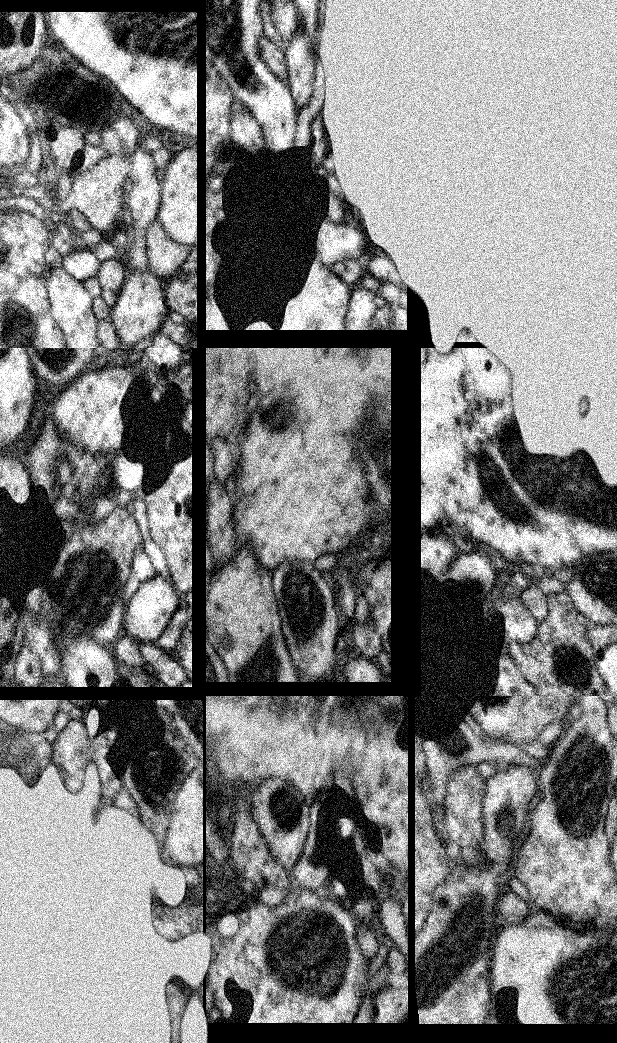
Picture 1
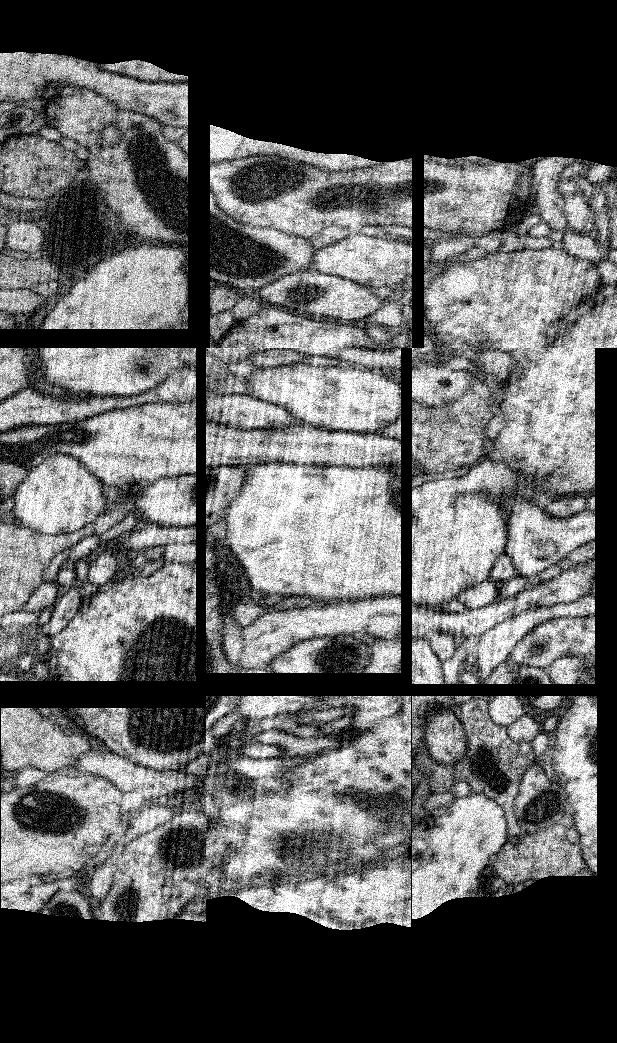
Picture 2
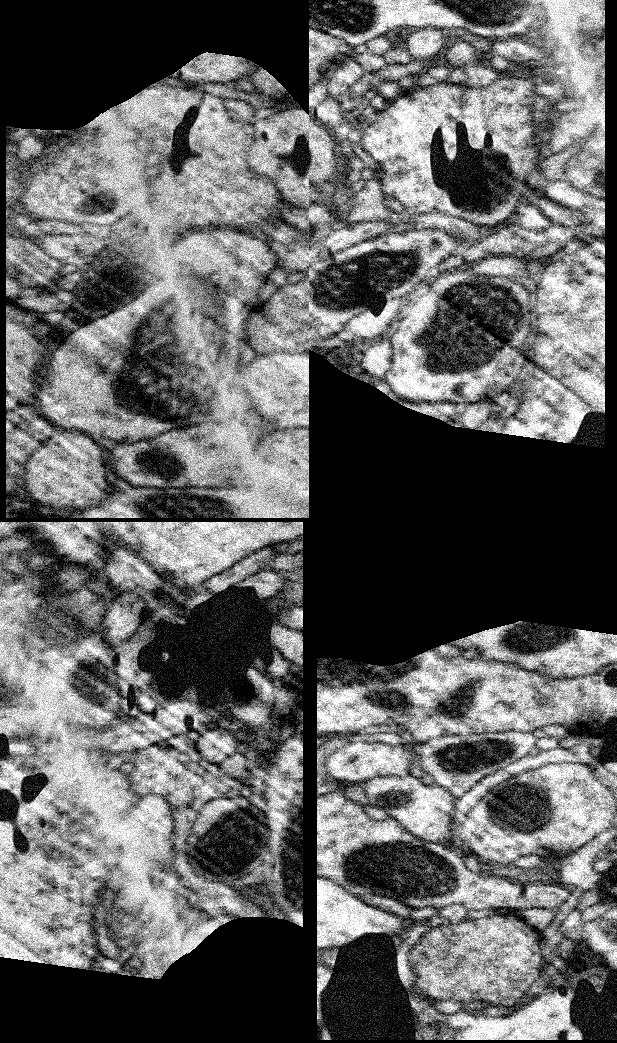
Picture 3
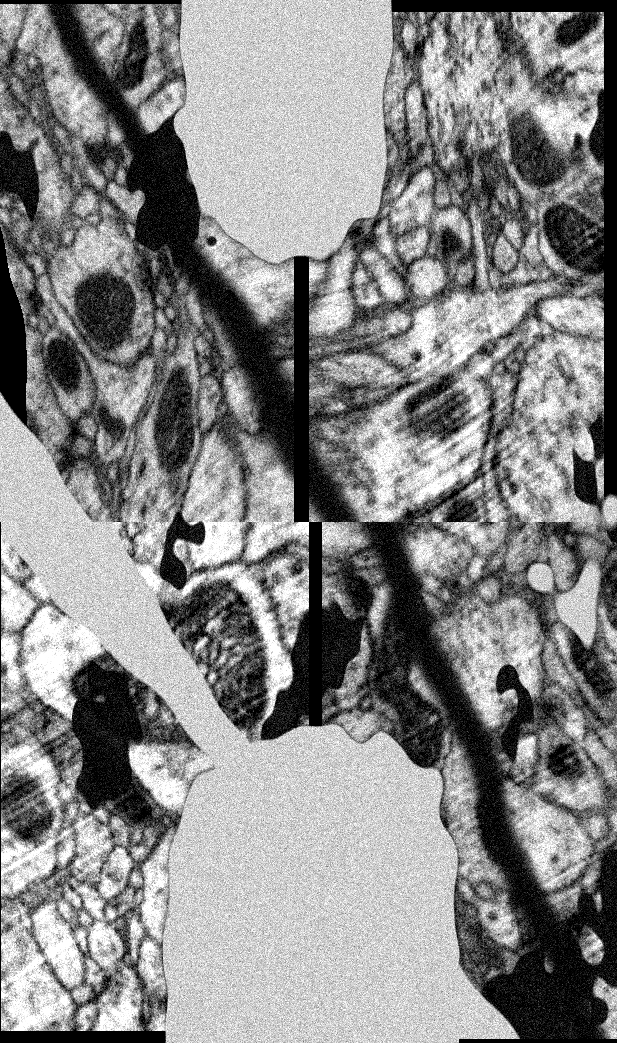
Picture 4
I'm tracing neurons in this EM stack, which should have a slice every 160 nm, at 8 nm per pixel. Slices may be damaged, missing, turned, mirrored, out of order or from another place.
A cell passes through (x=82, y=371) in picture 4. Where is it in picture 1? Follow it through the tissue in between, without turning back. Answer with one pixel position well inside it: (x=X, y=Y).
(x=451, y=743)

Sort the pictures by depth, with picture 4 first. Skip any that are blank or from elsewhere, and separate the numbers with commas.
4, 3, 1, 2

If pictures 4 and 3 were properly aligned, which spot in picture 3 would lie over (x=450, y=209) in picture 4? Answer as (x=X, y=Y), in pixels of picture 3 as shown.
(x=282, y=682)

